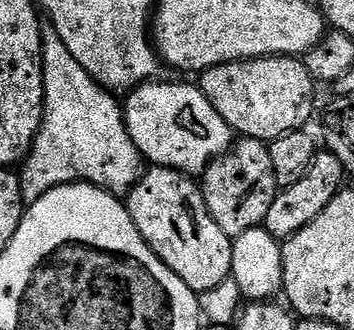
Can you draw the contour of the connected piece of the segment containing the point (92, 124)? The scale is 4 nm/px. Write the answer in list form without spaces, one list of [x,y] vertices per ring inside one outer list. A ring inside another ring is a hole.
[[[51,26],[43,33],[44,117],[32,151],[18,172],[25,205],[38,202],[51,188],[64,184],[87,182],[113,194],[131,192],[146,161],[130,138],[121,101],[74,62]]]

